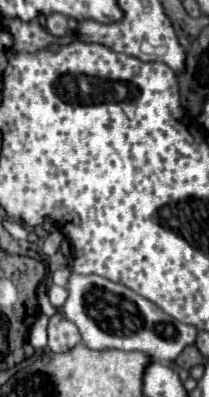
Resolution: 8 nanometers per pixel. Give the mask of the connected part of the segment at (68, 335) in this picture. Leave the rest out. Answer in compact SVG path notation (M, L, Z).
M57 313L49 321L47 331L49 331L49 347L53 353L69 351L77 343L81 343L81 335L79 335L77 327L69 319L65 319L61 313Z

